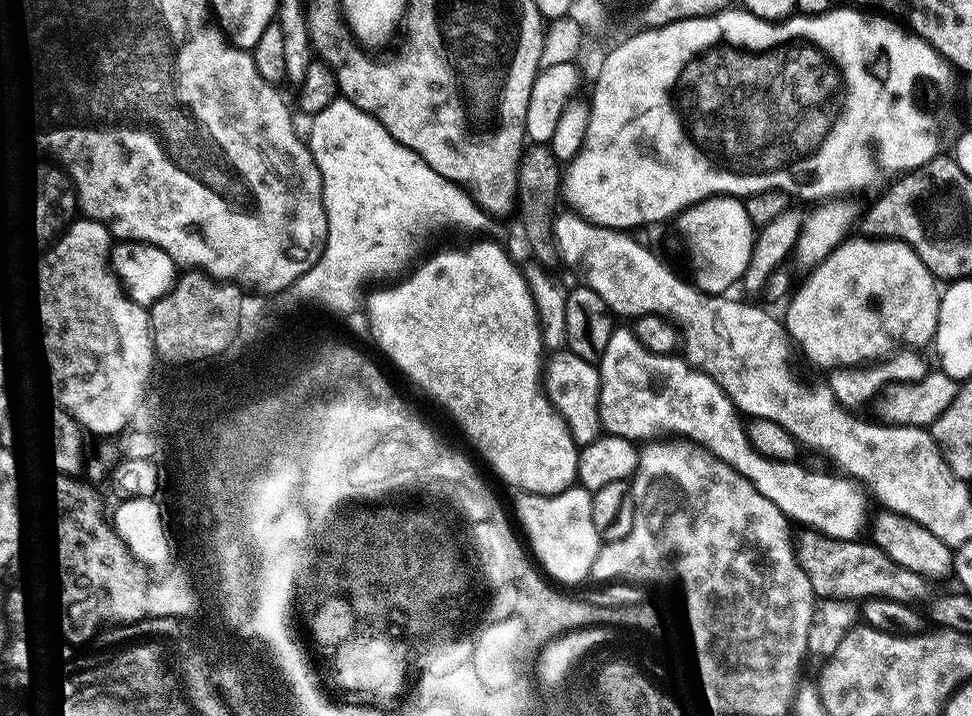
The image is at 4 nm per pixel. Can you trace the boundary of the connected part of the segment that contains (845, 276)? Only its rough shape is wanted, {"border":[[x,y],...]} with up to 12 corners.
{"border":[[901,238],[842,241],[782,323],[816,364],[937,311]]}

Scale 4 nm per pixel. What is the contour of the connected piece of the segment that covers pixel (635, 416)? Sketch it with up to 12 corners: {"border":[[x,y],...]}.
{"border":[[679,355],[601,364],[601,427],[688,432],[688,388],[718,384]]}

